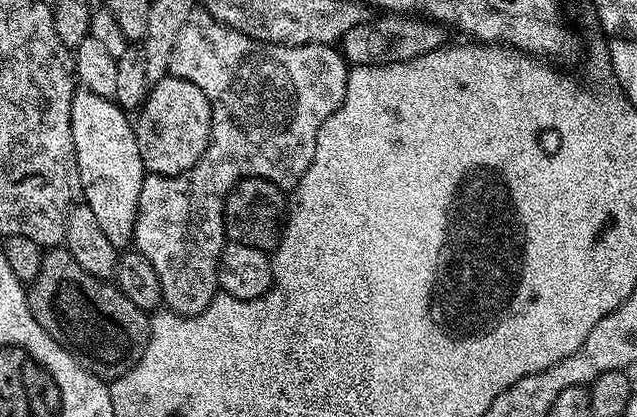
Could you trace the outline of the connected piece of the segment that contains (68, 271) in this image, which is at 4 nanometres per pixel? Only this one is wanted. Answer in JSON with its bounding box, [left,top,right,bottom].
[28,248,150,378]

